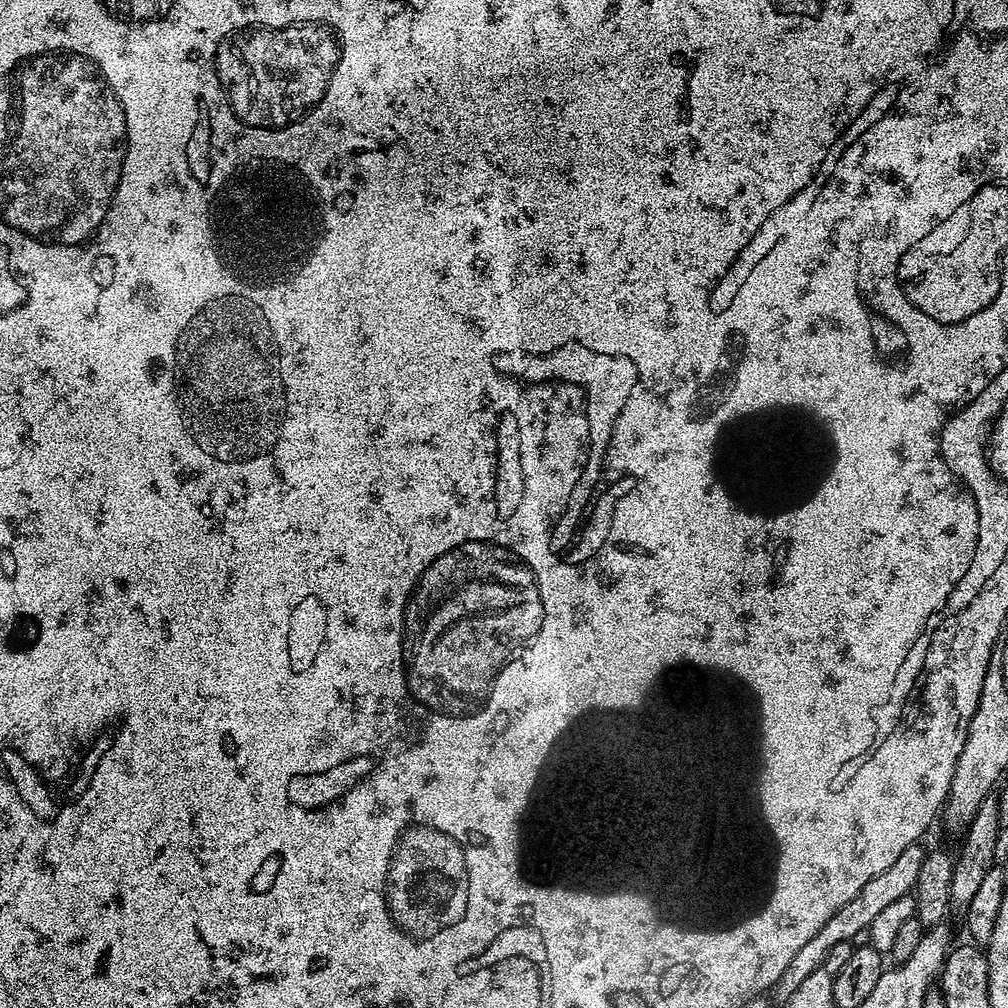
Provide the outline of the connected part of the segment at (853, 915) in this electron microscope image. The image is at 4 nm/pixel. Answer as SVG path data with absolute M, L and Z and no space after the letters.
M919 843L906 846L906 850L902 850L902 854L888 869L882 870L882 874L870 878L870 882L866 882L866 886L862 886L862 890L858 890L858 894L854 894L854 898L850 898L850 902L846 902L846 906L842 906L842 910L838 910L838 914L834 914L834 918L830 918L830 922L826 922L822 926L822 930L818 930L818 934L814 934L814 938L810 938L810 942L806 942L806 946L802 946L802 950L798 950L798 954L794 954L790 966L786 966L786 970L782 970L782 978L778 978L778 982L774 986L777 1005L783 1006L787 1002L790 994L794 994L794 990L798 990L798 985L806 979L806 974L814 974L814 970L825 967L824 959L831 954L832 948L854 939L859 932L860 935L867 933L870 922L874 922L874 917L883 908L891 906L897 898L907 896L915 889L918 882L918 870L922 870L922 862L926 855L925 849L922 850L920 847Z

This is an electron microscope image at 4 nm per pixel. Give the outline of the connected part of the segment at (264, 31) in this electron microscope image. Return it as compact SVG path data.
M252 20L252 24L236 24L236 28L228 28L228 32L224 32L220 40L216 40L216 48L212 48L212 76L216 76L220 100L224 100L228 116L232 116L232 120L236 120L240 128L252 128L252 132L288 132L288 128L296 128L296 124L312 120L312 116L320 112L320 104L328 100L328 92L332 92L332 80L336 80L340 64L344 64L344 36L340 36L340 28L336 28L332 20L284 20L284 24L264 24L264 20Z

